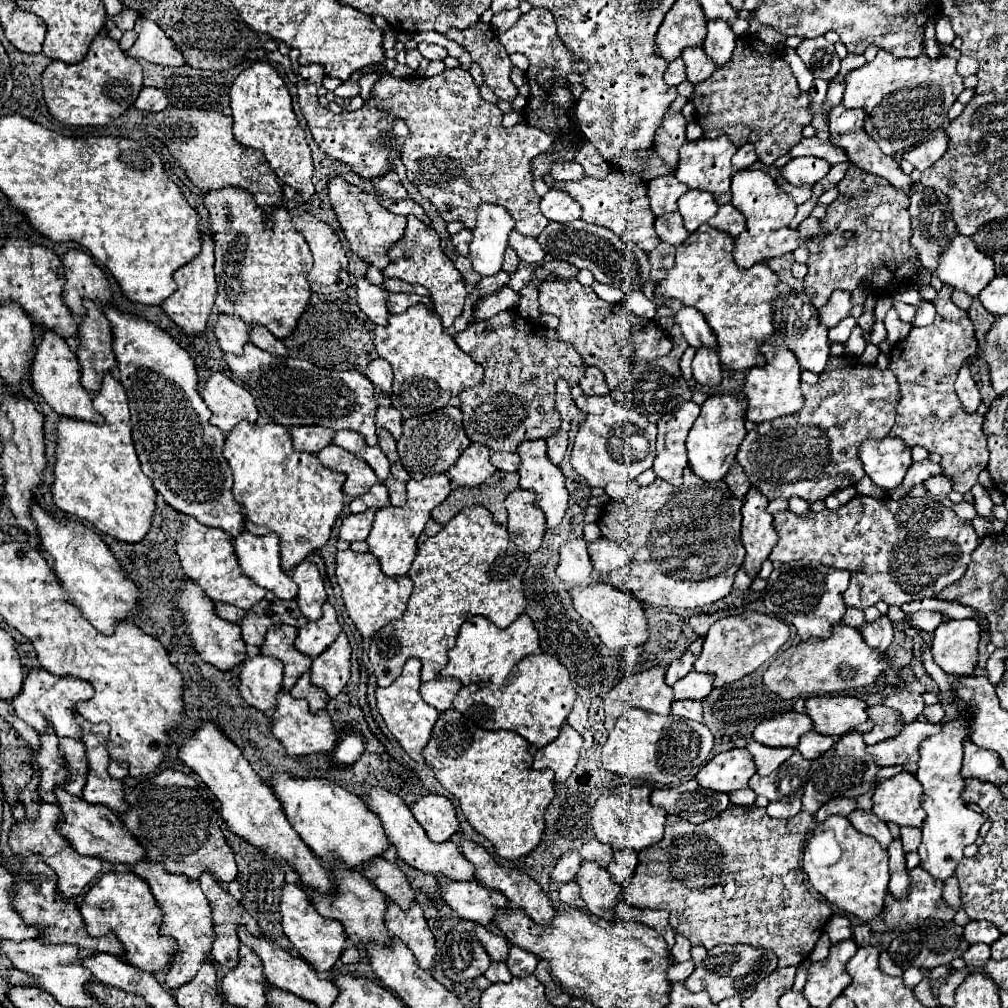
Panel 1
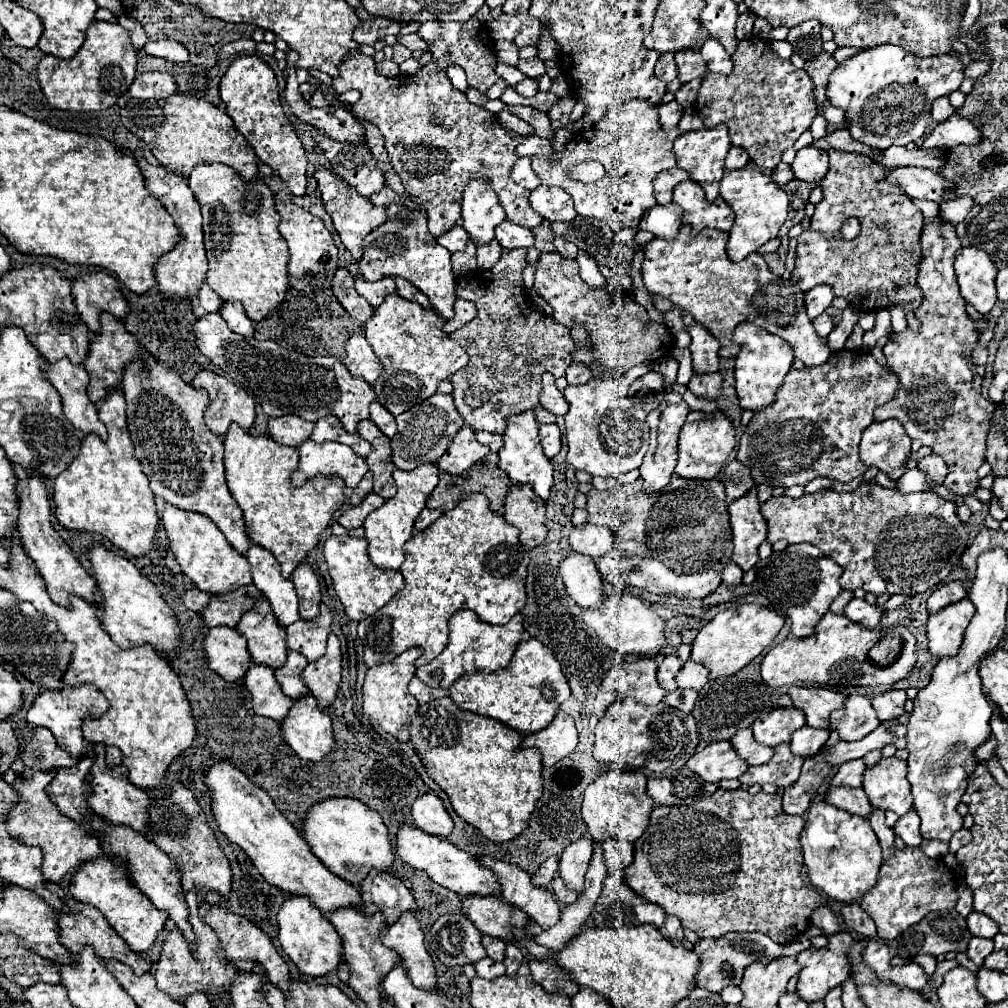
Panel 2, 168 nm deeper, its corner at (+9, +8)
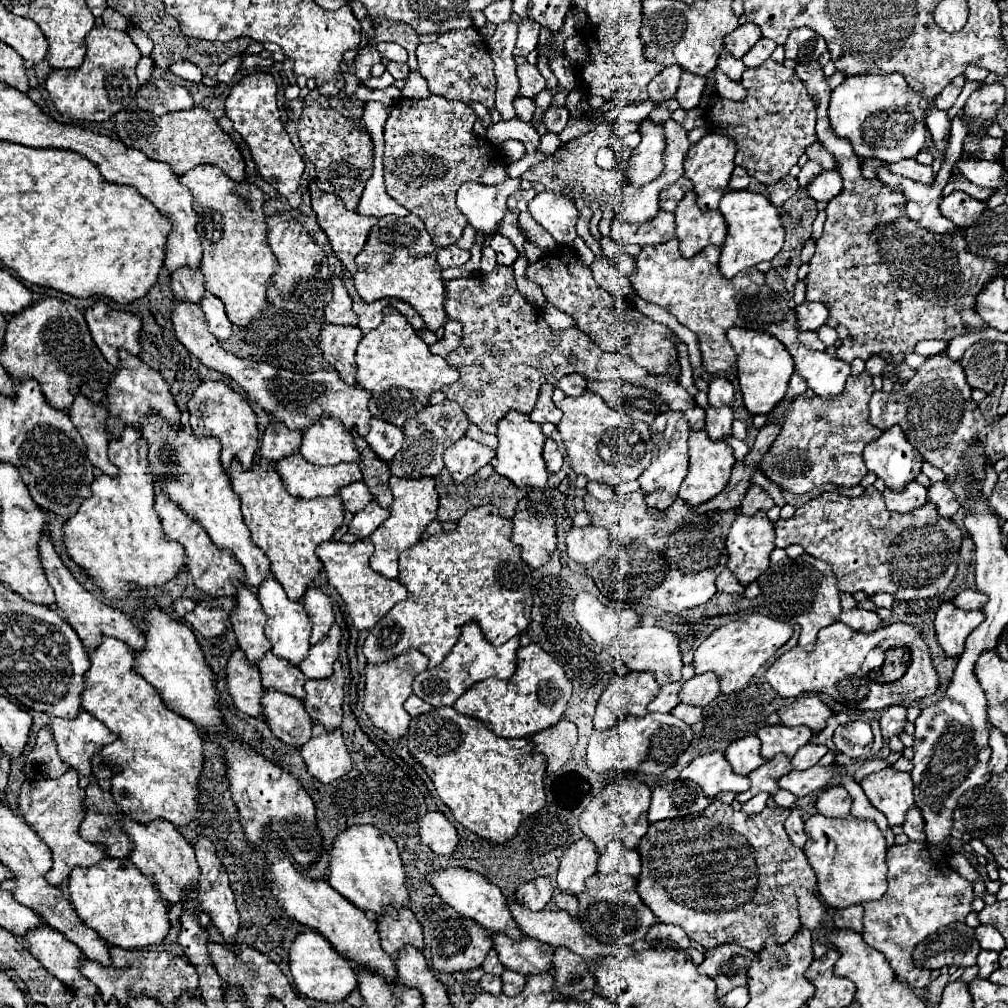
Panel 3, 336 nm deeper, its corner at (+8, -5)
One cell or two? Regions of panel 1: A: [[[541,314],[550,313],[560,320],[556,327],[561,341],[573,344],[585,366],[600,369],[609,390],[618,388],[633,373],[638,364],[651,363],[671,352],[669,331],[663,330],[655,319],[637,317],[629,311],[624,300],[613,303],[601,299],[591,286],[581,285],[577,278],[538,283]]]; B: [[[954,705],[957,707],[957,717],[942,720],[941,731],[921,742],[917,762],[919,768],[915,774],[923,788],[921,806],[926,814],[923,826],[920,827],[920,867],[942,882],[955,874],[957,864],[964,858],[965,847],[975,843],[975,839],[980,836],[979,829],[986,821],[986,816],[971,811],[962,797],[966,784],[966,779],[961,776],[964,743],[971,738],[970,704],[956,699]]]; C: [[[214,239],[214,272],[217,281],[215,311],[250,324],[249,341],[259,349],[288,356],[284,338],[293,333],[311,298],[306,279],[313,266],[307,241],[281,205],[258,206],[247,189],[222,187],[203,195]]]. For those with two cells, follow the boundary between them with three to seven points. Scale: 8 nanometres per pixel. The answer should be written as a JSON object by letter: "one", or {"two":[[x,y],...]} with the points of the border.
{"A":"one","B":"one","C":{"two":[[250,324],[257,323],[264,326],[282,341]]}}

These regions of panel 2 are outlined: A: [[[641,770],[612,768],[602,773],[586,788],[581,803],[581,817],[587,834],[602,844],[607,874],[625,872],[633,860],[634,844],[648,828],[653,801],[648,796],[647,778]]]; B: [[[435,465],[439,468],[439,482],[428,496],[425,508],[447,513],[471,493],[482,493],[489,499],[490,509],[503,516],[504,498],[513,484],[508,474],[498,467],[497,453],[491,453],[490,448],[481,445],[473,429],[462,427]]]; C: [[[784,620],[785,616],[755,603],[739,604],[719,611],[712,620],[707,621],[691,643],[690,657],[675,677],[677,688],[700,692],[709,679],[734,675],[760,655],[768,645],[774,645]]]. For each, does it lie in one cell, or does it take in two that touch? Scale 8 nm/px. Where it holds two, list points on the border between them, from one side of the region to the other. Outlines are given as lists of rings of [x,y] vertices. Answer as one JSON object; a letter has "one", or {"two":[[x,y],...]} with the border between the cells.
{"A":{"two":[[632,842],[608,838],[602,843]]},"B":{"two":[[489,452],[459,474],[450,474],[444,470],[439,470]]},"C":{"two":[[689,657],[691,660],[703,664],[708,669],[709,678]]}}

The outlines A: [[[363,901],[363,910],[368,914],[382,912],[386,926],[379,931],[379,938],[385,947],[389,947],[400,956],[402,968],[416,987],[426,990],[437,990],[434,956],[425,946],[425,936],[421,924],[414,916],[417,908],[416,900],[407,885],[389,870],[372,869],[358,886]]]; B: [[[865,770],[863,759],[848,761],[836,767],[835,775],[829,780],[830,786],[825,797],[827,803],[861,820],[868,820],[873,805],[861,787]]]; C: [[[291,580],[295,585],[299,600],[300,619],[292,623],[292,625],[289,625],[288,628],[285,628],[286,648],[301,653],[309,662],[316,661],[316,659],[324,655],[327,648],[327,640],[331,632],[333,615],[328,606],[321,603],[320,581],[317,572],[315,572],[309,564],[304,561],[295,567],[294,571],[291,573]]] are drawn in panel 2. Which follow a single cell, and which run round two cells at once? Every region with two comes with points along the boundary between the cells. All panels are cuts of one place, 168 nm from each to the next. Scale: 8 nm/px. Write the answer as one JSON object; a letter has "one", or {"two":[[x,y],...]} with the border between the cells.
{"A":{"two":[[413,912],[406,910],[397,919],[386,925]]},"B":{"two":[[860,787],[836,786],[828,791]]},"C":{"two":[[321,603],[318,613],[313,618],[300,618]]}}

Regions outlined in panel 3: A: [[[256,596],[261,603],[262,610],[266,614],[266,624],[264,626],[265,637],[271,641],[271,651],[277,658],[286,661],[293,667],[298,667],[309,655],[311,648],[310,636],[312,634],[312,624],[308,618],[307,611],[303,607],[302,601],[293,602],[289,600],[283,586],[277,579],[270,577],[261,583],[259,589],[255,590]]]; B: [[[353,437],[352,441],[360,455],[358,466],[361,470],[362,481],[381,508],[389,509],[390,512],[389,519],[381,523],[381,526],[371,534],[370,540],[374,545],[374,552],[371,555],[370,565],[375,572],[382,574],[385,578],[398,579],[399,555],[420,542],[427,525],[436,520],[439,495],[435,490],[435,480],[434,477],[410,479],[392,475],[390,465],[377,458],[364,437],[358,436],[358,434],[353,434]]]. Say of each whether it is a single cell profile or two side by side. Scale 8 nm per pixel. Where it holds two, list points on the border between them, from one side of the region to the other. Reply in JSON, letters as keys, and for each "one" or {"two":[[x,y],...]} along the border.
{"A":"one","B":{"two":[[391,474],[388,478],[388,487],[392,497],[389,508]]}}

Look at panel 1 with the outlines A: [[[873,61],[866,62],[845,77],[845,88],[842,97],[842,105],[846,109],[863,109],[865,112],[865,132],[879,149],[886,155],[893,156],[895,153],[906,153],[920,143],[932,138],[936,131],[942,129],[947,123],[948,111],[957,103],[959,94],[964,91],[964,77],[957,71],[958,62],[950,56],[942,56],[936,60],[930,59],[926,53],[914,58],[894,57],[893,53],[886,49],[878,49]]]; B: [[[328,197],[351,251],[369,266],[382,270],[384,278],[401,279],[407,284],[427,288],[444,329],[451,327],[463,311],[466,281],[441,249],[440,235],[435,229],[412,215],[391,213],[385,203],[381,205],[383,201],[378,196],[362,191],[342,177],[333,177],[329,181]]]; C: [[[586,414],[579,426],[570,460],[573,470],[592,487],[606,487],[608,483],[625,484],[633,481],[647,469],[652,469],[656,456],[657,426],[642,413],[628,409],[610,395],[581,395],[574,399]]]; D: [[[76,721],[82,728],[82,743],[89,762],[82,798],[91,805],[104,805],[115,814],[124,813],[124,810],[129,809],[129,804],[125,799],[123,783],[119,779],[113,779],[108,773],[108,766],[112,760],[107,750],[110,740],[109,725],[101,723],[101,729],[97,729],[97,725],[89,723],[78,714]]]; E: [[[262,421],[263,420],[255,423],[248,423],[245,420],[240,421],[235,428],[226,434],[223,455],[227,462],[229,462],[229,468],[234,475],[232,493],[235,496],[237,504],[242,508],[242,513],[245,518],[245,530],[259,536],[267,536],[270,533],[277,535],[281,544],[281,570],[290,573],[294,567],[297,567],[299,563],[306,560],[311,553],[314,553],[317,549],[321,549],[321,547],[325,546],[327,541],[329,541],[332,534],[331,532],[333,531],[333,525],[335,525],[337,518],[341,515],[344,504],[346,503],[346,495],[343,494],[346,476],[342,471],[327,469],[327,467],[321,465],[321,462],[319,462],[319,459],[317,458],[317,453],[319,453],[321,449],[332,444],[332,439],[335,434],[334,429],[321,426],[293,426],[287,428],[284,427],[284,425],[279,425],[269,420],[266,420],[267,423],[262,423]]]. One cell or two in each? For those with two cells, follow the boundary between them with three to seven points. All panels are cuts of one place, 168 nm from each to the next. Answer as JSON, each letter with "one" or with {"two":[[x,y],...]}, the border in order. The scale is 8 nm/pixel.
{"A":"one","B":{"two":[[406,216],[406,225],[402,235],[387,248],[389,262],[382,270]]},"C":"one","D":"one","E":{"two":[[288,428],[292,445],[296,450],[316,454]]}}

